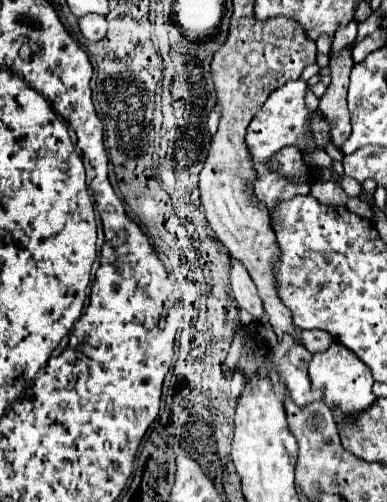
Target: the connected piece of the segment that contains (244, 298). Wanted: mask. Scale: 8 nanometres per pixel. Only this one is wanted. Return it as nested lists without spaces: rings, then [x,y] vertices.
[[[235,259],[231,261],[231,287],[233,287],[233,295],[235,295],[235,301],[239,303],[239,307],[249,311],[257,323],[263,323],[265,311],[263,311],[263,303],[257,295],[257,287],[255,287],[253,279],[249,277],[247,269]]]

